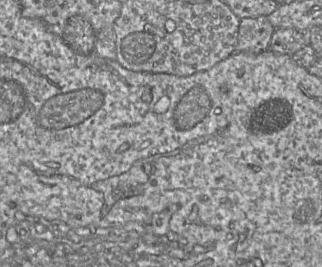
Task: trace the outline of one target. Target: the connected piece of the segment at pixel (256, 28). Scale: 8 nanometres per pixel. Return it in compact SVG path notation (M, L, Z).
M267 16L240 19L235 52L259 54L268 50L275 30Z

